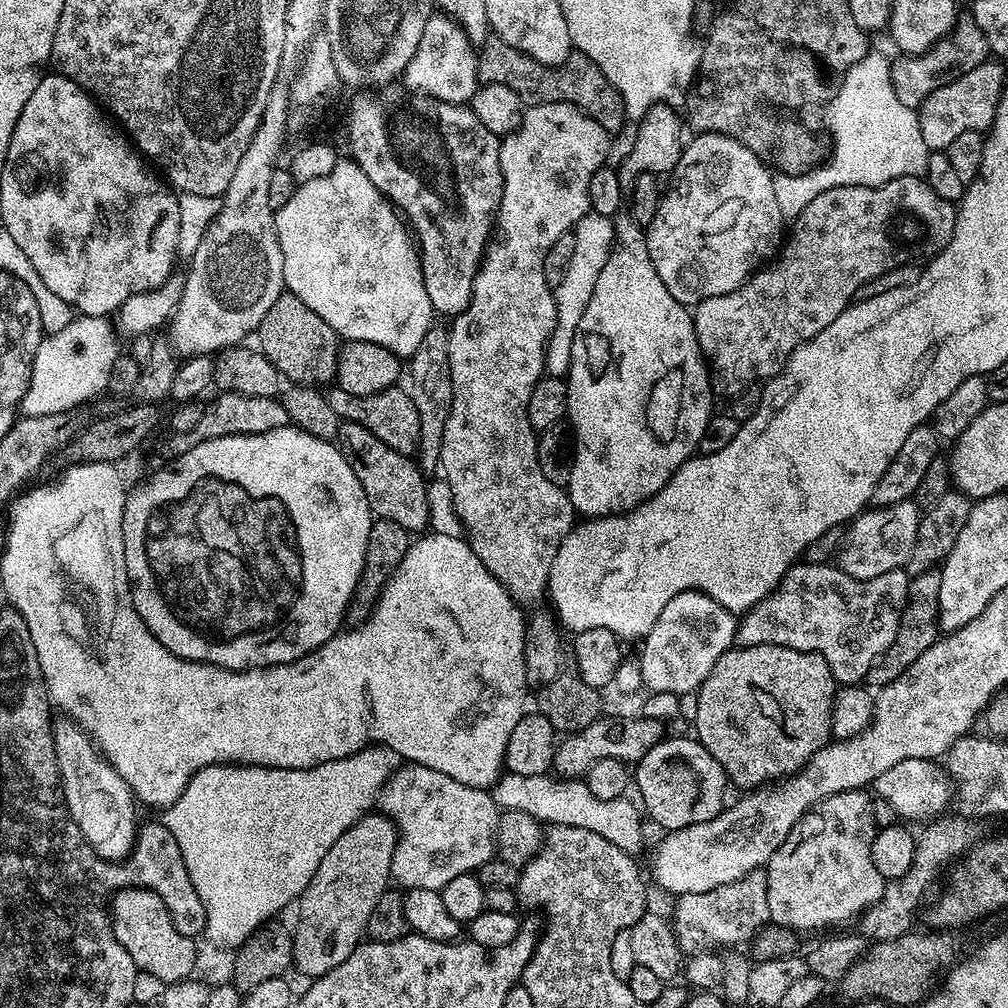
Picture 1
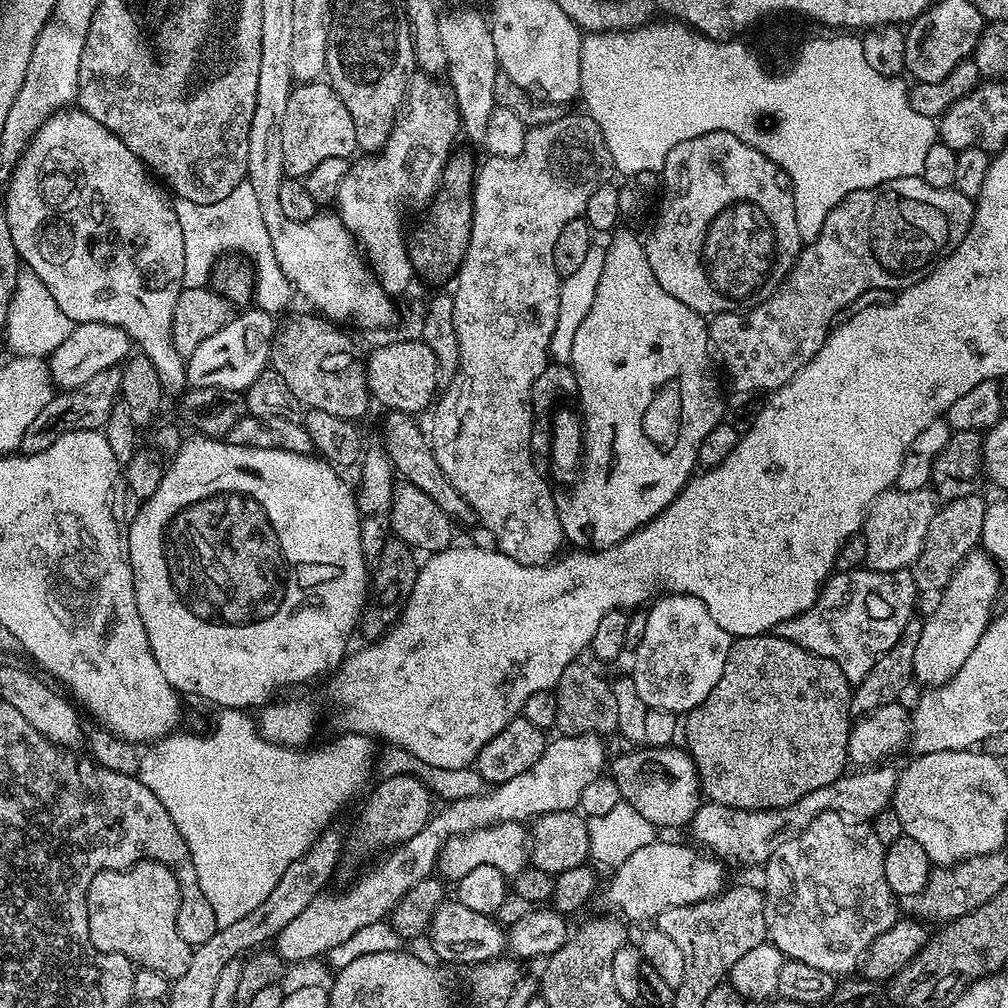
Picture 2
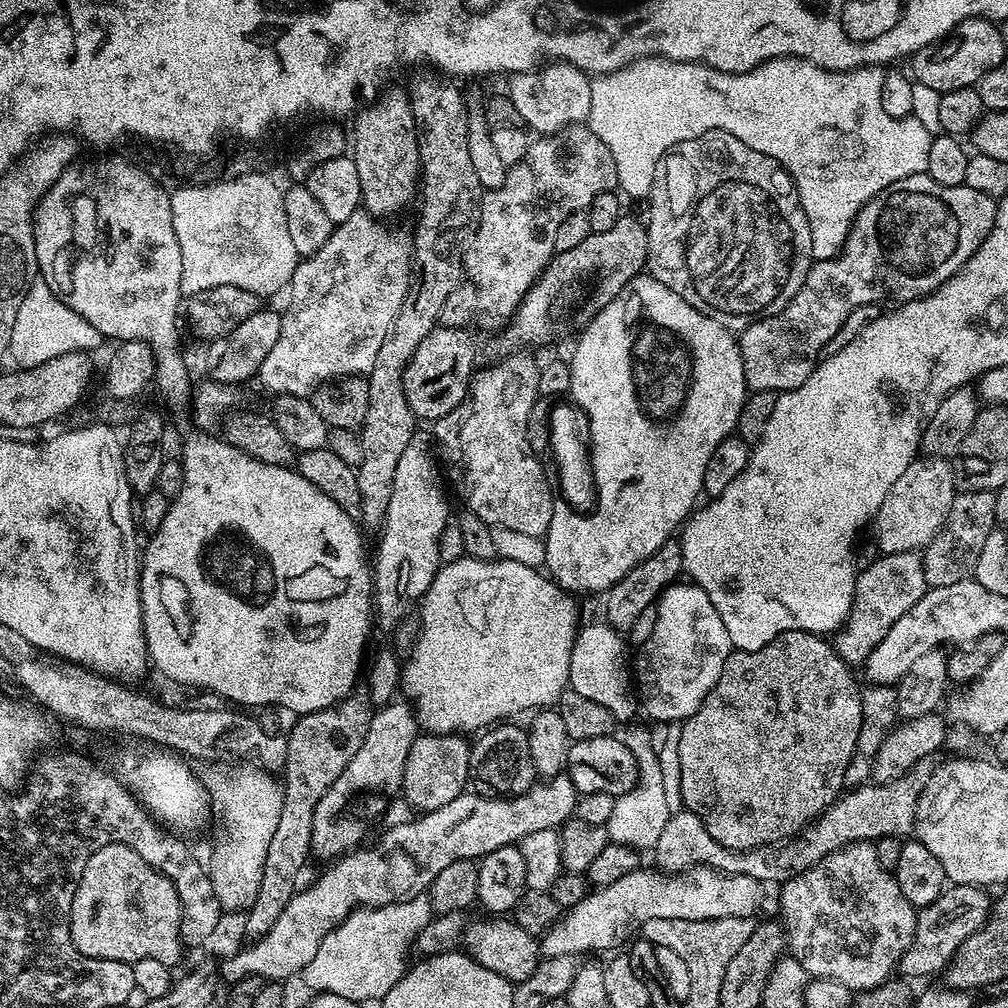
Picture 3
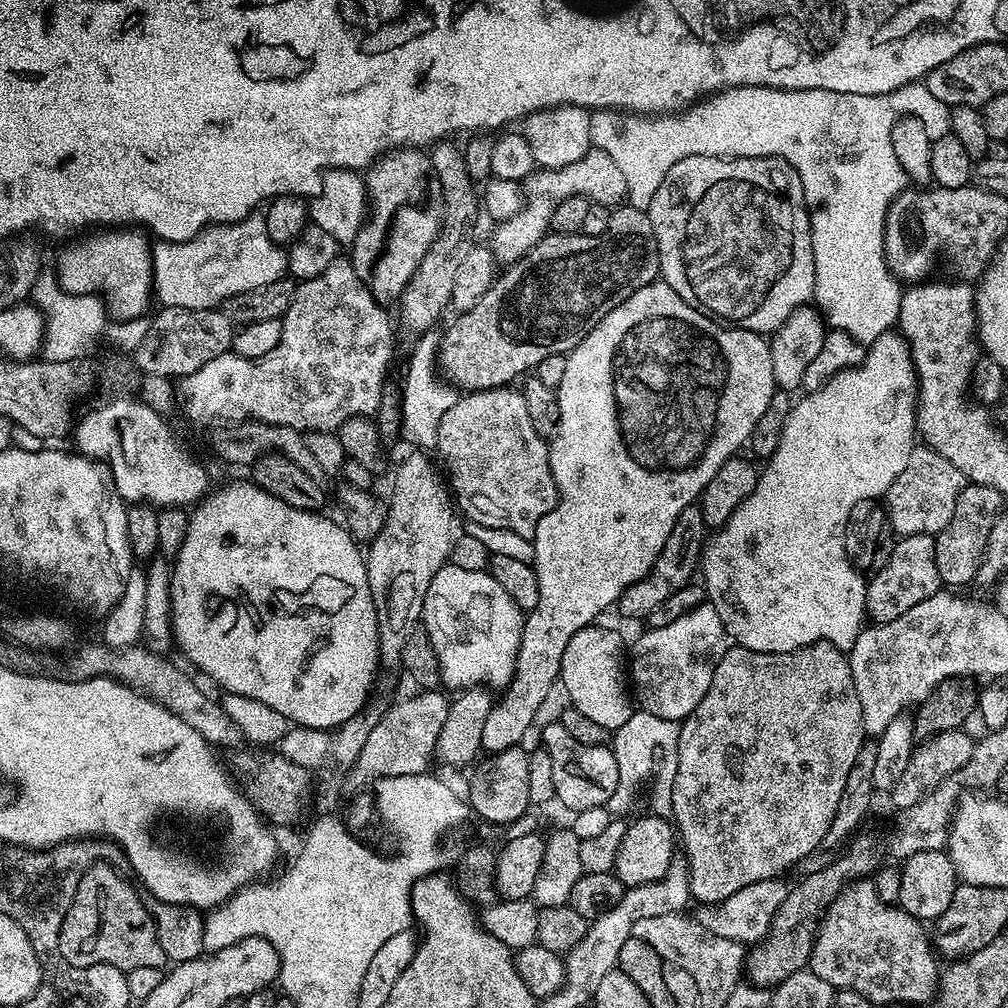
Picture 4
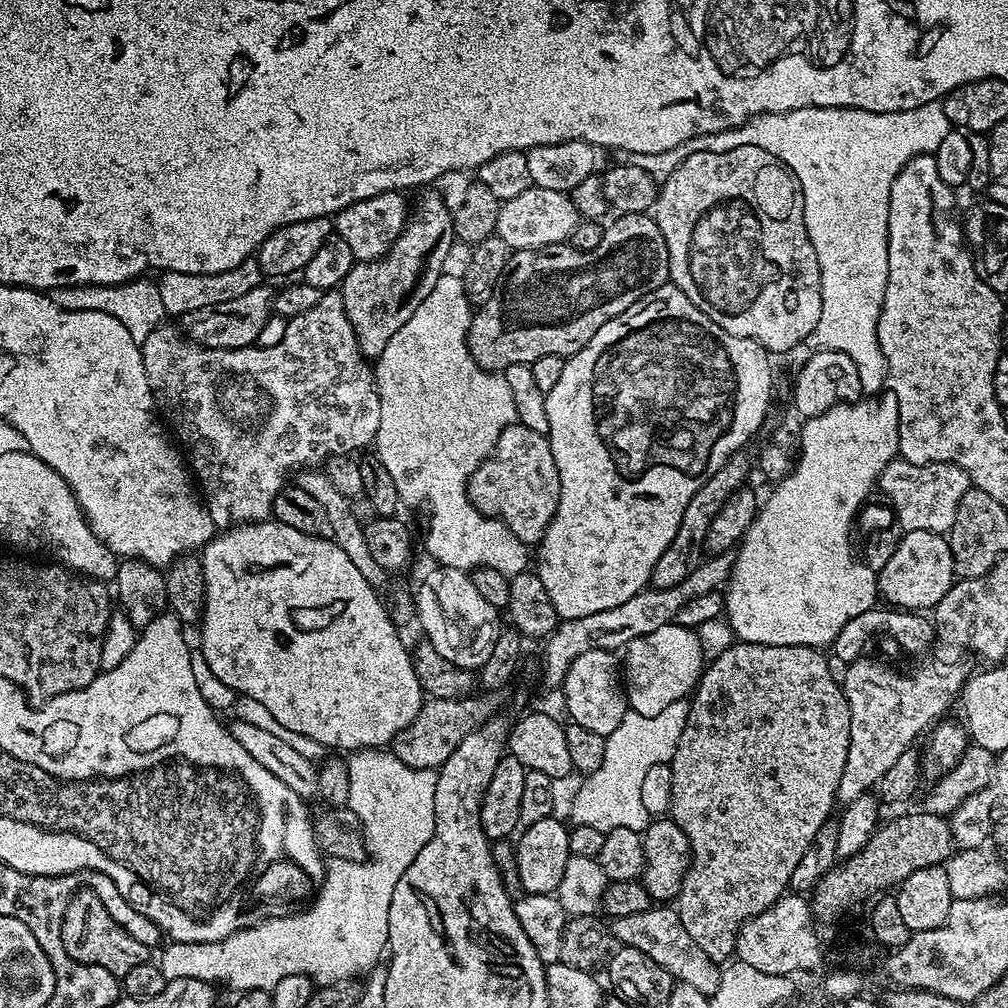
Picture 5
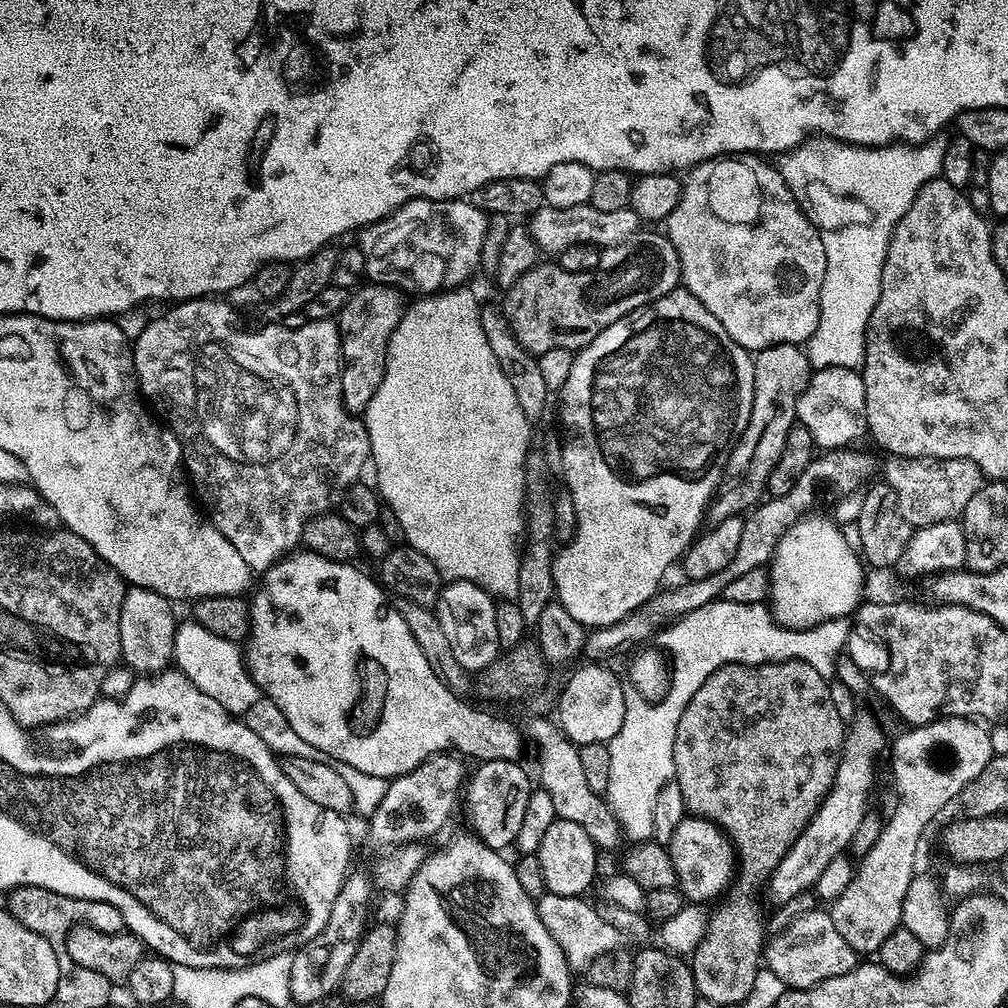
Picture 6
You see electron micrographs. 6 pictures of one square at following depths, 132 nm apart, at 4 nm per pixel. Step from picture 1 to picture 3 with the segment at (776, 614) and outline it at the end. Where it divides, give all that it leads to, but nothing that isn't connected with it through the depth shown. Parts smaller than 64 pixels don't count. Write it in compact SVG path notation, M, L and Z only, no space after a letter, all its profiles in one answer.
M903 552L902 554L881 554L874 562L874 566L859 569L856 578L856 600L852 604L852 612L843 628L834 636L834 647L837 654L849 666L863 666L870 658L870 654L886 633L890 626L918 602L929 589L924 573L924 557L920 552Z

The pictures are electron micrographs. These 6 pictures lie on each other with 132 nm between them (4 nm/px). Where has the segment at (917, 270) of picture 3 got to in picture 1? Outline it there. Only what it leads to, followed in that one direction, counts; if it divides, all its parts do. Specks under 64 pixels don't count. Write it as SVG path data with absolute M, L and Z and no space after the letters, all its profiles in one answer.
M918 176L894 178L876 188L870 186L838 186L834 190L826 190L822 194L818 194L818 198L814 198L814 202L810 202L810 206L806 206L806 210L802 210L802 214L791 221L790 231L787 233L778 255L771 263L756 271L745 284L738 286L738 290L730 290L730 294L722 294L718 298L706 298L700 304L695 305L692 321L696 331L696 343L699 351L704 353L707 367L710 369L713 389L717 393L732 392L731 394L739 394L753 387L757 382L767 382L772 377L777 376L784 369L790 354L799 344L804 344L808 340L813 340L818 334L822 334L822 330L826 330L826 326L830 326L830 322L834 322L834 318L838 318L838 314L842 314L842 310L846 310L848 305L856 300L858 286L886 274L891 268L899 268L901 264L919 261L920 255L924 255L924 258L937 256L947 246L954 234L956 209L957 205L953 201L938 198L938 194L934 194L934 190L930 190L928 181Z

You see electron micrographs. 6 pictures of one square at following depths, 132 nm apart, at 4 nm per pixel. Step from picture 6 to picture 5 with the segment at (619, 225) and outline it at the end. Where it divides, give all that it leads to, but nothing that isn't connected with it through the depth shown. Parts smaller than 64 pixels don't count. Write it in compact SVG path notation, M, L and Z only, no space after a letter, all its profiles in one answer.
M534 186L530 190L522 190L518 198L510 198L501 203L495 235L500 236L513 253L538 250L551 244L565 243L581 219L569 193L542 190Z

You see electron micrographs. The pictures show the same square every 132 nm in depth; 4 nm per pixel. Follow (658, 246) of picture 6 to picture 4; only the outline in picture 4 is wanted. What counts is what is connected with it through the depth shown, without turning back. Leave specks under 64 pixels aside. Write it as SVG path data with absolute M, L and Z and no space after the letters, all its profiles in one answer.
M631 206L617 207L612 212L610 226L604 236L549 235L547 238L538 241L523 258L517 260L514 264L507 265L497 275L496 282L486 294L486 298L482 298L482 302L478 302L478 306L474 306L474 310L466 310L455 317L456 321L445 330L444 337L441 335L438 340L439 371L442 373L443 379L447 380L449 384L468 392L484 392L487 388L502 388L511 385L513 383L511 380L515 376L521 375L520 377L523 377L525 374L531 373L538 366L538 362L542 362L542 358L567 354L578 347L588 337L590 330L594 330L594 326L598 326L598 322L602 322L602 318L606 318L606 314L610 314L610 310L614 310L622 302L626 302L626 298L630 298L630 294L642 290L642 286L653 283L659 276L660 255L654 238L654 226L650 222L648 213L637 208Z

